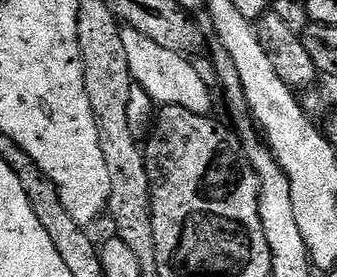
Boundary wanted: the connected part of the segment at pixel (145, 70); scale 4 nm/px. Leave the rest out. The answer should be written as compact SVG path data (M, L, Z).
M124 27L122 31L121 43L125 46L126 57L129 58L132 81L141 90L145 90L145 94L149 94L149 98L153 98L156 105L181 106L185 110L193 110L193 114L202 116L212 111L210 109L212 89L207 88L205 83L201 82L200 75L193 70L188 57L157 46L153 38L145 38L145 34L132 28Z

